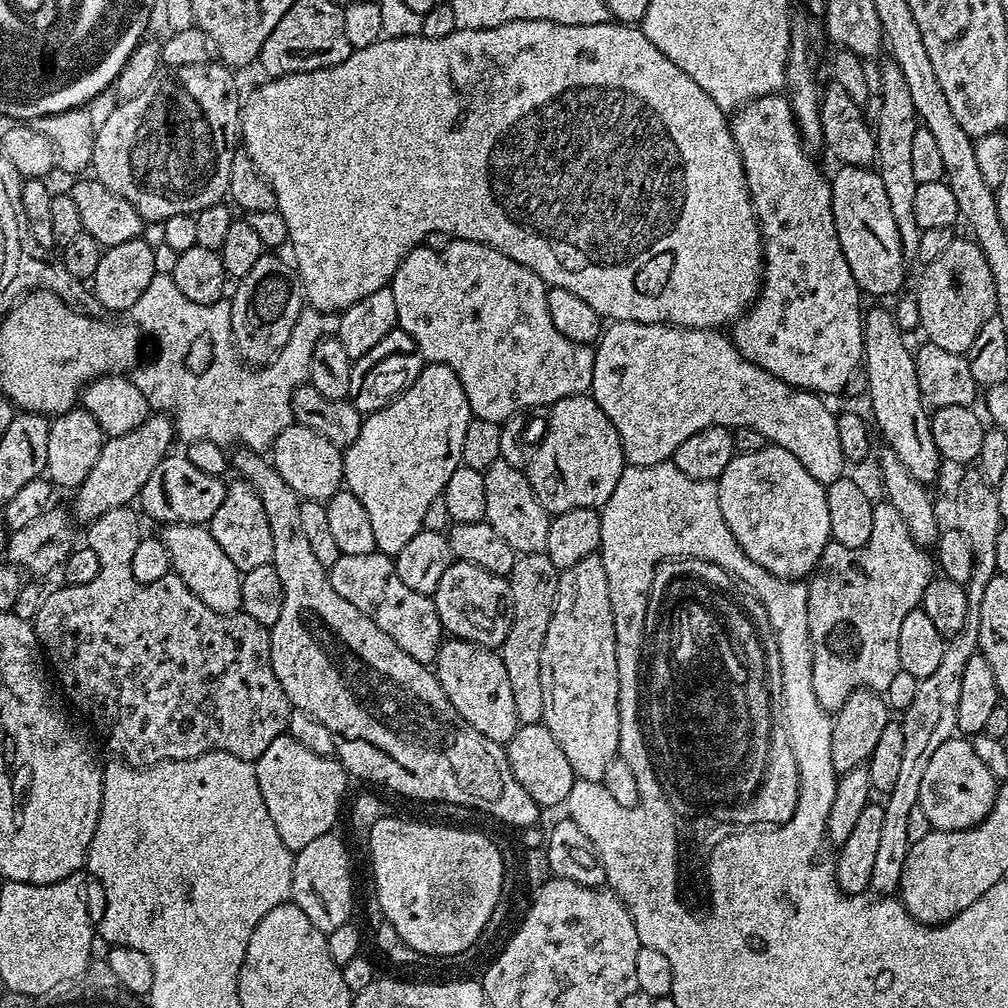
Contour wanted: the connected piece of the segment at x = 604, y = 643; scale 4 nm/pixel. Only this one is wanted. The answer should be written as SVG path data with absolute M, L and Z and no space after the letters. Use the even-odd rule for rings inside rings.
M599 555L574 562L558 578L554 614L542 646L542 699L542 723L570 758L574 774L581 780L603 781L606 766L620 751L620 711L614 610L610 610L610 586Z

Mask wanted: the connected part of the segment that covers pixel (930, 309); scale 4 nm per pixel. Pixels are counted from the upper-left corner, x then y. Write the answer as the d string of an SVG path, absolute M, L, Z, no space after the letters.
M975 239L952 240L928 265L920 276L920 285L916 288L916 312L920 315L920 324L924 327L927 343L942 346L942 350L967 354L978 330L985 322L996 315L996 287L994 274L986 262L984 252Z

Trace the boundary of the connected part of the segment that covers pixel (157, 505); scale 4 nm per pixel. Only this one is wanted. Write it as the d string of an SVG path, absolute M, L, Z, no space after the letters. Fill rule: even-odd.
M169 454L154 466L150 478L146 478L146 486L142 486L138 497L138 508L145 517L157 520L160 526L165 524L202 524L207 525L214 518L214 510L222 506L222 498L226 498L228 484L214 474L206 474L188 460L187 455Z

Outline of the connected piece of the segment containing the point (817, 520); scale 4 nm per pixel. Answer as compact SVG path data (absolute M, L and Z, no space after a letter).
M765 446L757 452L741 452L733 456L730 466L726 466L716 489L722 518L726 518L730 534L738 538L738 546L742 546L758 566L783 580L803 581L820 563L822 550L832 540L826 488L814 479L802 462L798 462L798 458L794 458L794 454L775 446Z

